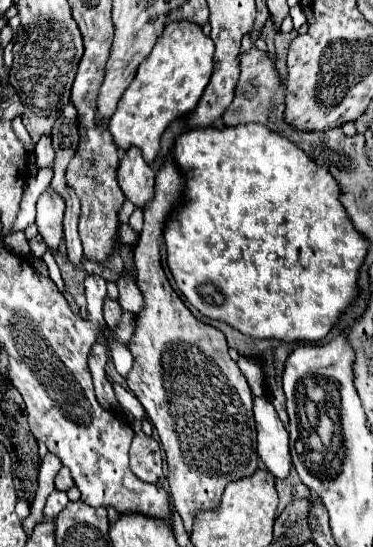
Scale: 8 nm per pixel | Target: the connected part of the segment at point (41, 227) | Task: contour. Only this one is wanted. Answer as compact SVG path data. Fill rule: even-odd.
M47 188L36 202L36 226L50 250L56 250L62 242L64 211L64 200L51 188Z

